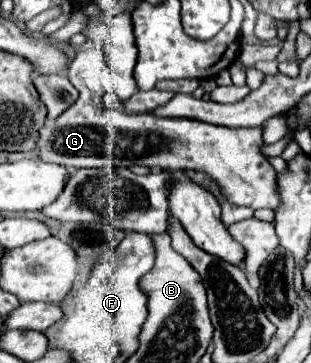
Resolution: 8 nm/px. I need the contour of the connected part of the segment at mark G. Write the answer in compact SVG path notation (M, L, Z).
M88 46L82 48L70 68L68 68L68 78L70 82L80 90L78 100L66 108L56 120L46 122L40 132L38 132L38 156L44 162L56 162L66 168L78 170L78 168L102 168L102 166L122 166L130 168L134 164L148 166L148 168L162 168L162 170L202 170L210 174L220 188L224 190L224 196L238 206L250 206L250 208L270 208L276 210L280 206L280 196L278 196L278 186L276 186L276 170L264 160L260 154L262 148L262 128L222 128L198 120L188 120L188 118L162 118L154 114L128 114L128 112L118 112L118 110L108 110L102 104L102 94L104 88L100 84L100 72L96 66L100 66L102 58L102 46Z

